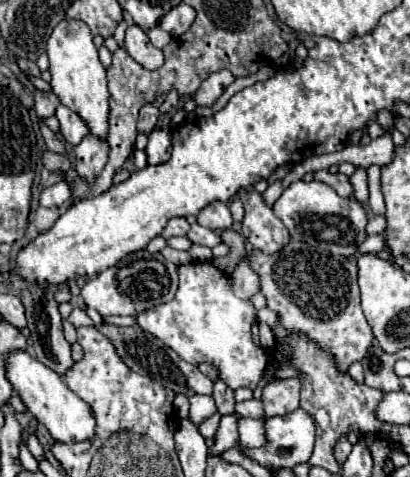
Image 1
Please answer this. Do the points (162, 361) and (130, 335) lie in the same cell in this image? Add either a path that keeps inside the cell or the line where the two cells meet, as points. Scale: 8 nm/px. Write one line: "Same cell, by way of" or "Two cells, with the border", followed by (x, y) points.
Same cell, by way of (145, 346)

